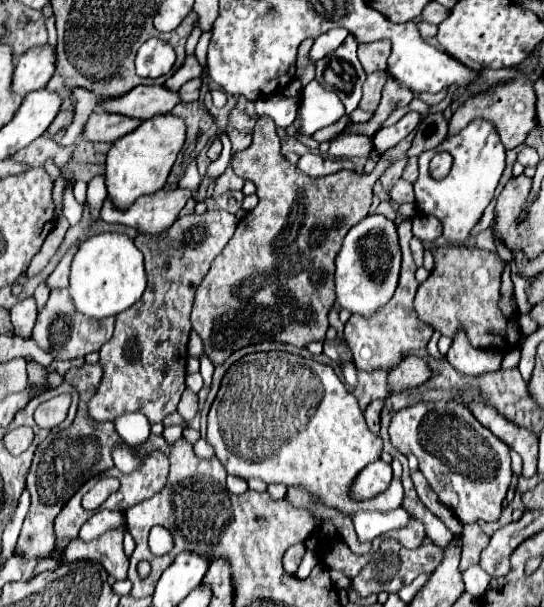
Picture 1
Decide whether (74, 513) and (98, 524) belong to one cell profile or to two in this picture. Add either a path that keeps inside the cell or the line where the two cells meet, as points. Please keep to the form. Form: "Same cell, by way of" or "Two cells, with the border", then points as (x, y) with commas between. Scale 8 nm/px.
Two cells, with the border (79, 537), (80, 528), (90, 519), (90, 516), (92, 516), (93, 511)

